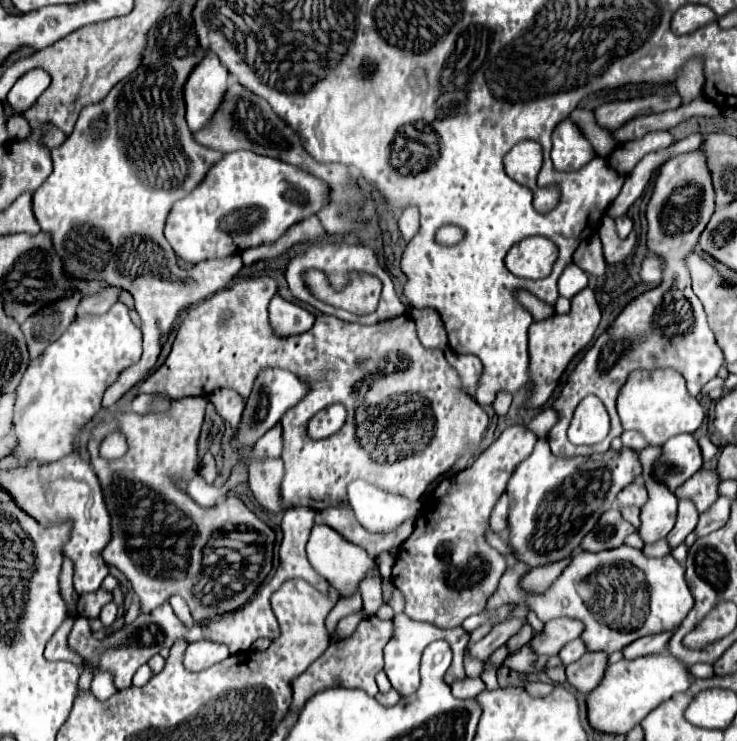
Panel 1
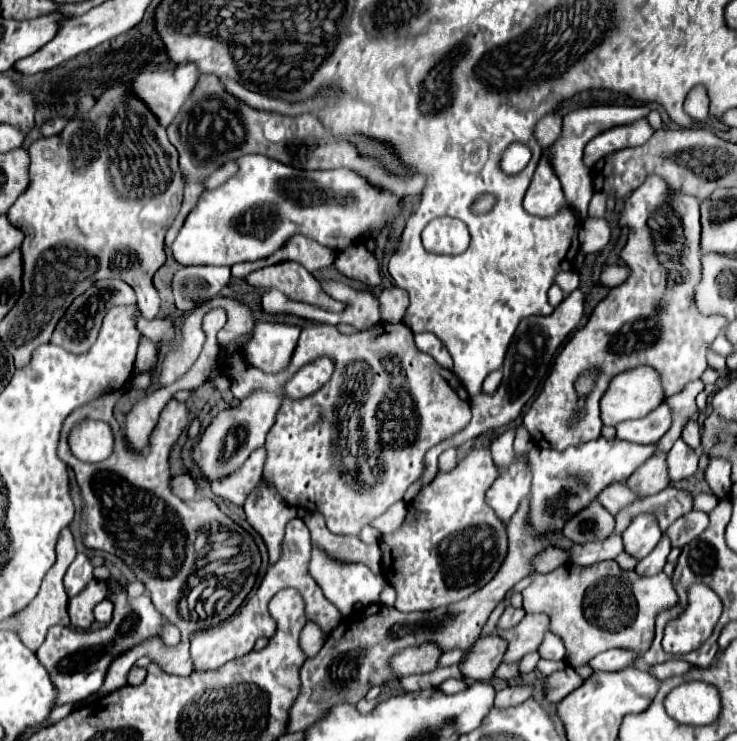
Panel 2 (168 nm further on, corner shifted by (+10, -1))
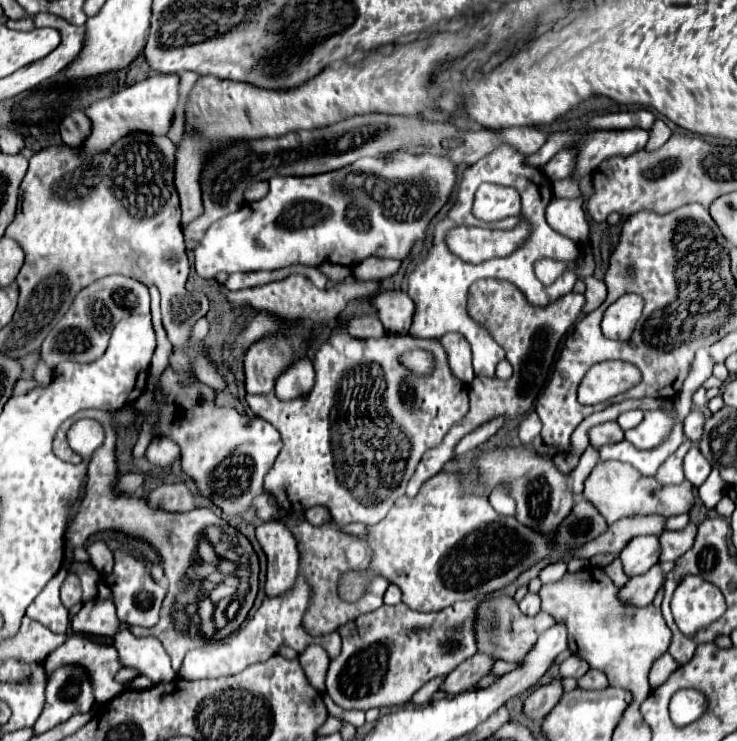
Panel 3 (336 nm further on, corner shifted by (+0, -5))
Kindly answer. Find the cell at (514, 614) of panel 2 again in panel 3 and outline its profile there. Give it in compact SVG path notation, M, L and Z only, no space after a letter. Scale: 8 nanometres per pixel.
M528 592L528 594L524 596L524 600L520 602L520 610L522 610L526 616L538 614L538 612L540 612L540 598L538 598L538 594Z

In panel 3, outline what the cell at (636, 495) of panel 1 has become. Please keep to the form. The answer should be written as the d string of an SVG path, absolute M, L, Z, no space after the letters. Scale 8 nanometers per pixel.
M684 440L682 446L670 454L670 458L666 458L666 462L660 466L658 474L656 474L656 480L660 484L680 484L684 480L684 472L682 472L682 460L684 460L684 454L690 450L692 442L690 440Z

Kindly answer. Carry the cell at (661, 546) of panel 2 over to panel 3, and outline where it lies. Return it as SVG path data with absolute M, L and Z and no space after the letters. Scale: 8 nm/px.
M656 564L646 574L630 578L620 590L622 590L622 598L630 598L634 606L648 606L662 584L664 584L664 574Z

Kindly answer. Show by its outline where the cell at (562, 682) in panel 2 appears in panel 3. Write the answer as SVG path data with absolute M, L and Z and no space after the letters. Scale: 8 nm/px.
M554 680L546 686L540 686L536 688L526 700L524 700L524 706L522 706L522 714L530 720L542 720L554 706L556 702L560 700L562 696L562 686L560 686L560 680Z

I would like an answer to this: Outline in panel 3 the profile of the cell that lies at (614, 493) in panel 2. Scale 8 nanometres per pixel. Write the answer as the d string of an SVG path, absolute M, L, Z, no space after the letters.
M598 462L584 482L584 498L598 506L598 512L608 524L614 524L616 520L626 518L626 514L690 514L694 508L692 488L694 486L686 480L678 486L662 486L656 478L646 478L624 462Z

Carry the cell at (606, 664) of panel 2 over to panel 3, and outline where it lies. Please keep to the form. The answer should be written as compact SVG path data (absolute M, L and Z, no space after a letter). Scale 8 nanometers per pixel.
M588 670L582 678L578 678L578 688L580 690L602 690L608 686L606 674L600 670Z

